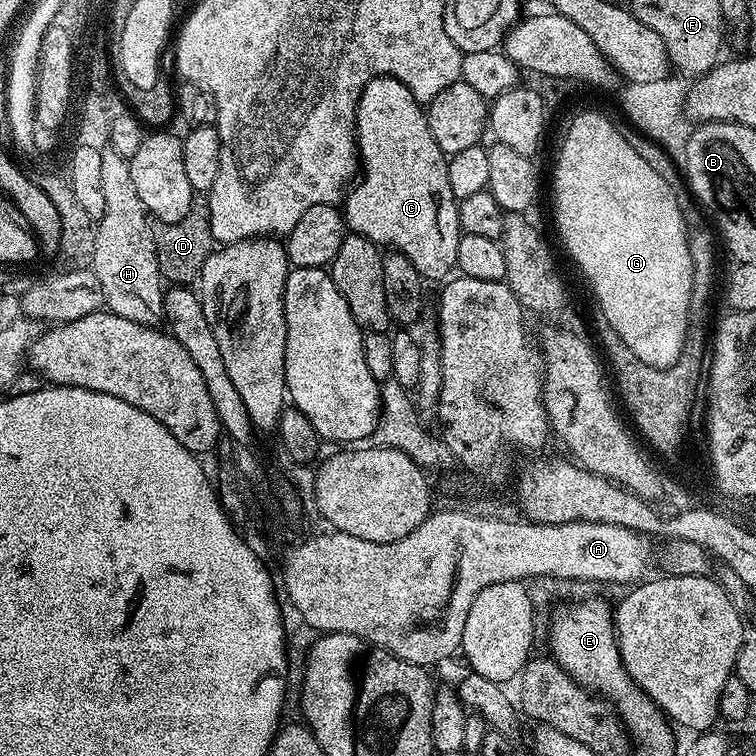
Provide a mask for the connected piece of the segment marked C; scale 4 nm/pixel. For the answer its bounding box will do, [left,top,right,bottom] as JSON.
[342,76,462,281]

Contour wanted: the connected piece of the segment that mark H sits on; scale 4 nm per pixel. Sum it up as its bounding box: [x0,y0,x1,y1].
[90,146,166,328]

